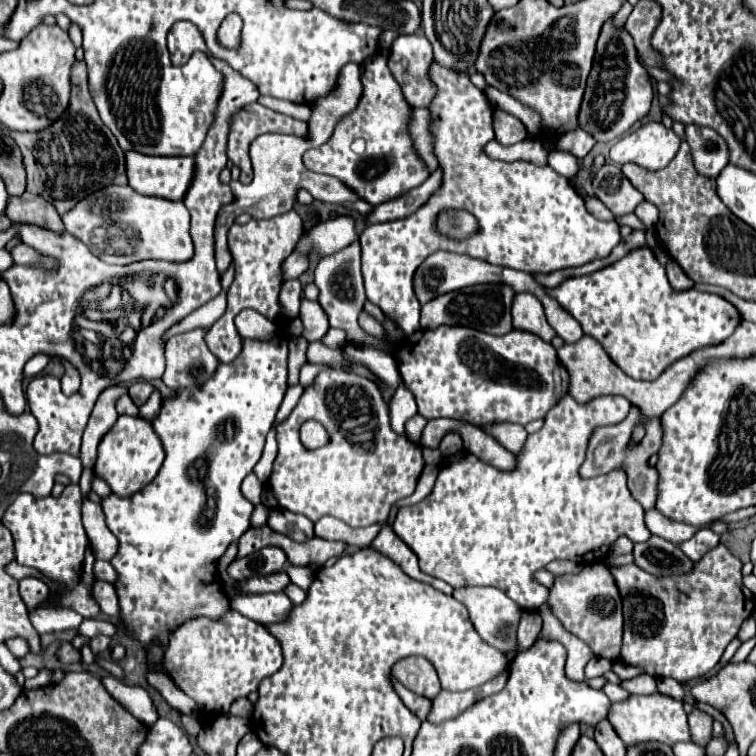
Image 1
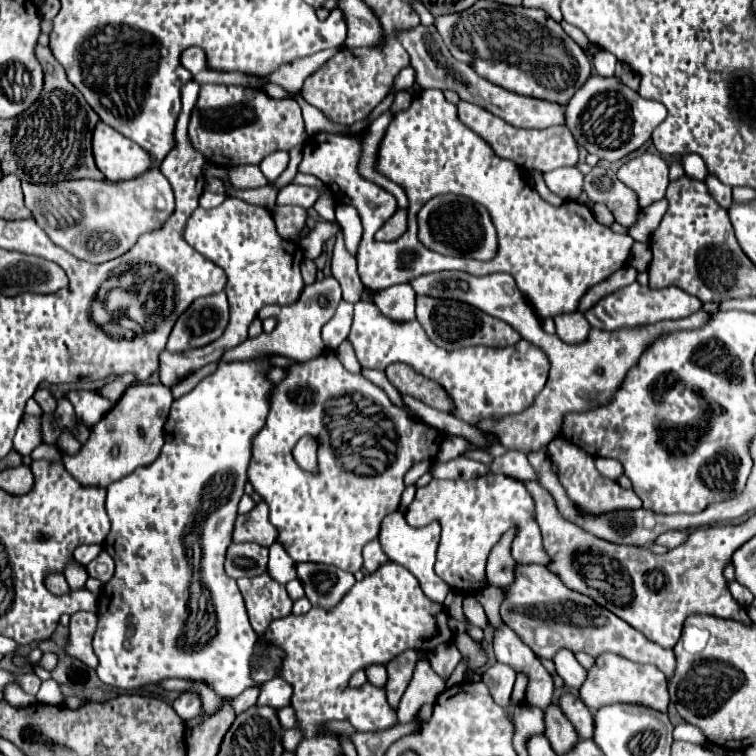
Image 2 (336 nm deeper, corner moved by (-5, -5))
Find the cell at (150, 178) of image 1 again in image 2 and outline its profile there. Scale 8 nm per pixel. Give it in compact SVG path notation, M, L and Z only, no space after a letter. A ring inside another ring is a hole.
M100 122L98 130L94 130L92 146L98 168L112 182L138 178L154 166L154 160L146 150L104 122Z

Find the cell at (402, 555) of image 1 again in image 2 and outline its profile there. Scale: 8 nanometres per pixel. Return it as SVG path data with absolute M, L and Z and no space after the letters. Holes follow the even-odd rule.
M394 512L390 514L390 518L384 518L382 522L382 534L378 536L382 550L386 552L386 556L396 562L402 564L404 568L408 568L420 582L424 594L434 600L434 602L444 602L444 598L450 592L450 586L434 572L434 562L436 562L436 548L438 548L438 540L440 540L440 526L438 522L432 522L430 526L424 528L412 528L406 520L404 514Z

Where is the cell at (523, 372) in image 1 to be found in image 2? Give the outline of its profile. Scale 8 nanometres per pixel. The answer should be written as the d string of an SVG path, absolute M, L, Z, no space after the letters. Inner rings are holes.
M362 300L354 304L354 322L348 342L364 368L386 370L386 366L402 362L412 366L414 372L438 382L454 402L454 410L450 414L468 422L472 428L478 428L482 420L502 420L530 408L546 386L550 372L550 360L544 350L538 350L538 346L528 340L520 340L508 348L470 346L446 352L426 336L416 320L406 322L406 326L394 326L394 322L382 318L380 310L372 302Z

